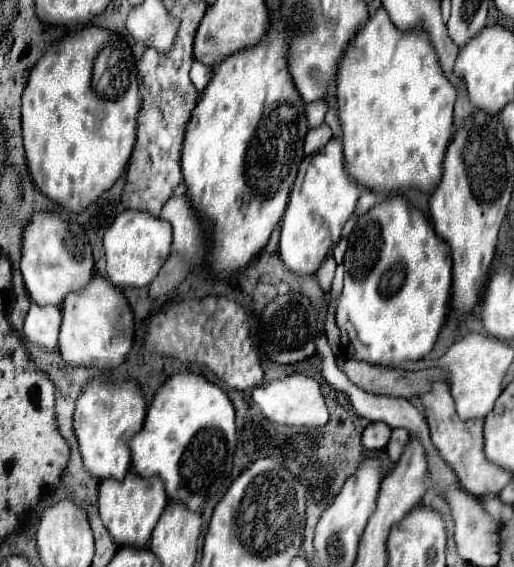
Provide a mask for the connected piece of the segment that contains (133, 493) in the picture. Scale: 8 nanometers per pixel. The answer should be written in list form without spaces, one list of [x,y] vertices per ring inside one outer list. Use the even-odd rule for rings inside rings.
[[[127,472],[123,480],[105,478],[99,482],[99,516],[103,520],[103,526],[113,536],[113,540],[119,546],[133,546],[133,548],[145,548],[149,544],[149,536],[153,532],[153,524],[157,524],[165,504],[167,494],[163,482],[153,478],[143,478],[135,472]]]

